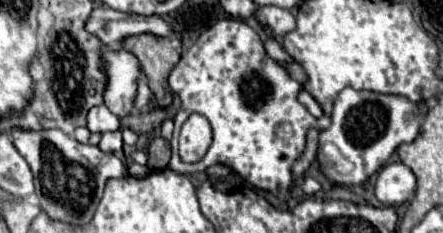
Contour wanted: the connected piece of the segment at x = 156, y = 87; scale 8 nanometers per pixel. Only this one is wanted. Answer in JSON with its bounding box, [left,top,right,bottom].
[122,35,182,107]

